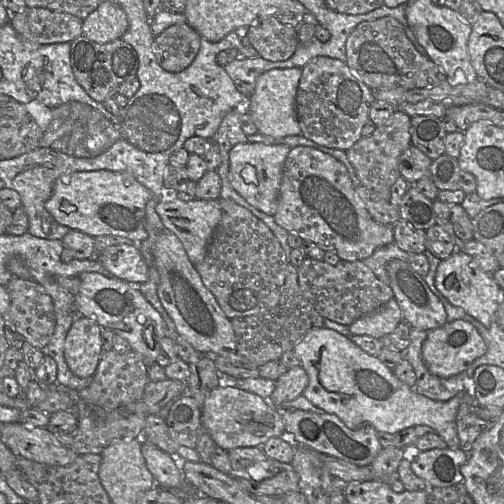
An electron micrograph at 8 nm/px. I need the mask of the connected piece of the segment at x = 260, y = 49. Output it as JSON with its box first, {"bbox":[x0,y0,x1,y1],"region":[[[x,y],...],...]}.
{"bbox":[247,16,300,62],"region":[[[273,16],[255,19],[247,27],[247,37],[250,45],[256,49],[259,56],[272,62],[288,60],[293,56],[300,44],[297,29],[280,23]]]}

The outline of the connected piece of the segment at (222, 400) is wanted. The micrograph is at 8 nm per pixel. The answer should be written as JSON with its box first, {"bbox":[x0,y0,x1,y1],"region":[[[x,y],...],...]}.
{"bbox":[200,386,285,451],"region":[[[218,386],[200,407],[201,424],[217,446],[229,451],[238,447],[260,447],[270,438],[283,436],[285,424],[270,401],[232,386]]]}

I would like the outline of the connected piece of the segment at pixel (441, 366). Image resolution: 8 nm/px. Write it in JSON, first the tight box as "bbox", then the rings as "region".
{"bbox":[422,319,486,378],"region":[[[458,319],[428,331],[422,348],[422,358],[433,375],[449,378],[464,372],[474,360],[484,355],[486,351],[486,343],[476,328],[466,320]]]}

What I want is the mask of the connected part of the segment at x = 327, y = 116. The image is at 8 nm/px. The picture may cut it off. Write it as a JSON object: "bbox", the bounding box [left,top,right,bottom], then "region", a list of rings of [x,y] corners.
{"bbox":[296,57,375,151],"region":[[[316,57],[302,68],[296,110],[302,135],[328,148],[348,151],[362,138],[362,129],[375,102],[370,89],[347,65],[338,59]]]}

